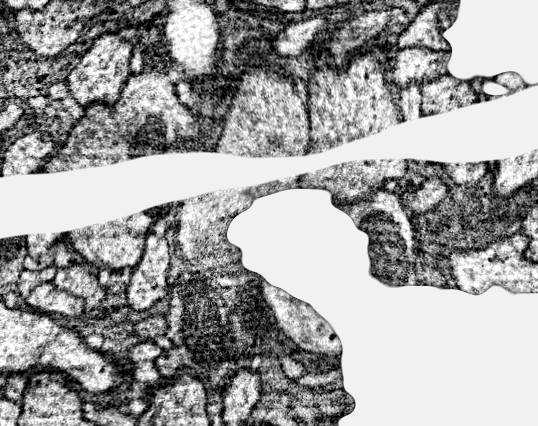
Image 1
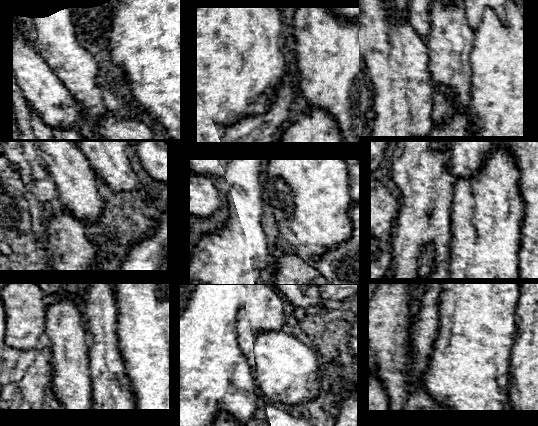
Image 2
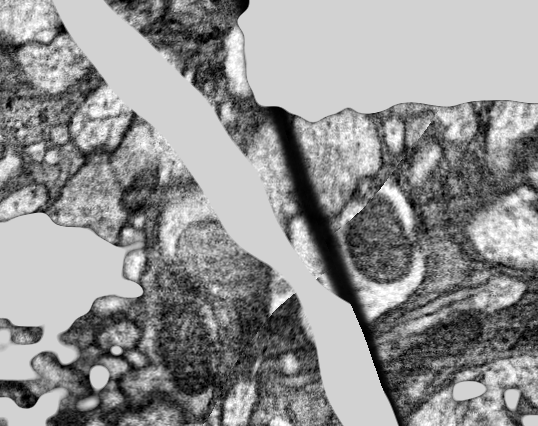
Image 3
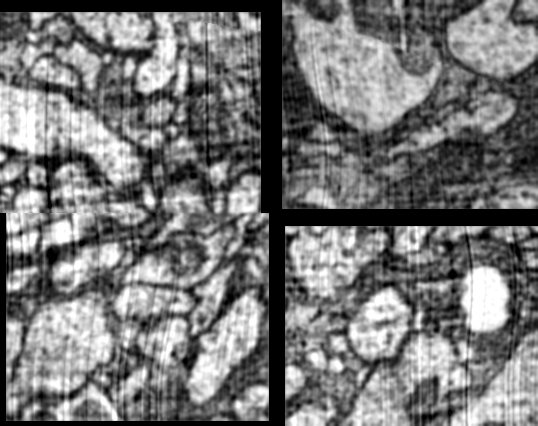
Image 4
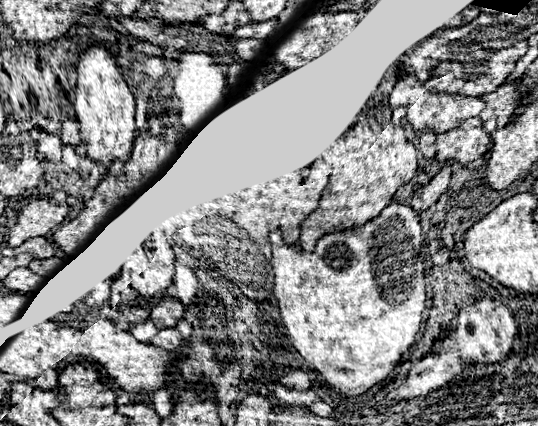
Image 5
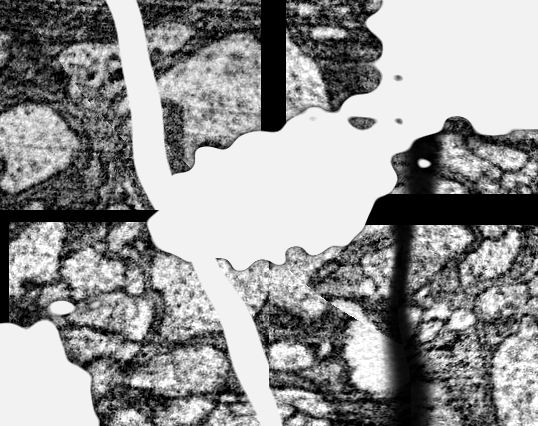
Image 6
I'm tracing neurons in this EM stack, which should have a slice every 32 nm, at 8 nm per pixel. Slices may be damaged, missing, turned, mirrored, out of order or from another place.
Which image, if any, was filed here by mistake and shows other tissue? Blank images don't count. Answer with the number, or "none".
2

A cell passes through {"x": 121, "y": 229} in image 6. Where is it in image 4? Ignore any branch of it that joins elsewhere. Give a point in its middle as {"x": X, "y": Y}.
{"x": 120, "y": 393}

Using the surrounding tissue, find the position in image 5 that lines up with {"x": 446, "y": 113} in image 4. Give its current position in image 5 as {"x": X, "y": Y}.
{"x": 442, "y": 340}

